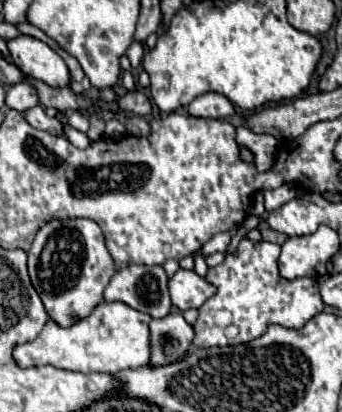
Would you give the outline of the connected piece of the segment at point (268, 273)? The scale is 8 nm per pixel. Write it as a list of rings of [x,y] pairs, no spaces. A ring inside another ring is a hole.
[[[243,239],[233,253],[225,255],[225,261],[221,265],[207,271],[205,279],[217,287],[217,293],[199,307],[199,317],[195,323],[195,341],[193,341],[195,347],[207,349],[207,347],[215,347],[215,345],[225,347],[225,345],[249,343],[249,341],[261,337],[267,331],[267,327],[273,323],[289,327],[289,329],[301,329],[311,317],[315,317],[317,313],[323,311],[325,305],[323,305],[323,299],[319,297],[319,283],[311,277],[297,277],[295,281],[283,279],[277,271],[277,259],[279,259],[279,245],[269,243],[269,241]],[[219,311],[227,311],[231,315],[231,325],[237,327],[237,335],[234,335],[235,331],[231,326],[225,329],[225,325],[217,325]]]

